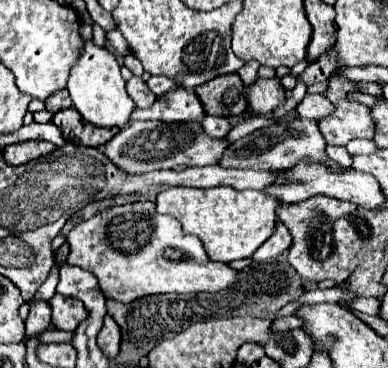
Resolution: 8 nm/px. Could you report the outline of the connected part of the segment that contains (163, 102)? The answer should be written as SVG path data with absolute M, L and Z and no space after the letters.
M178 86L168 94L156 98L150 108L136 108L130 120L160 120L160 122L190 122L202 120L204 108L192 90Z

